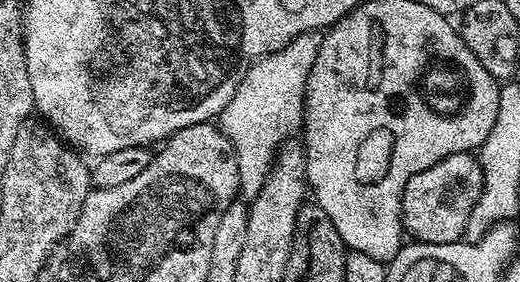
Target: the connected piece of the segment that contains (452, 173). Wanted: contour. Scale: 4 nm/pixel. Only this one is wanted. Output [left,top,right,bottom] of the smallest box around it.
[401,154,483,244]

